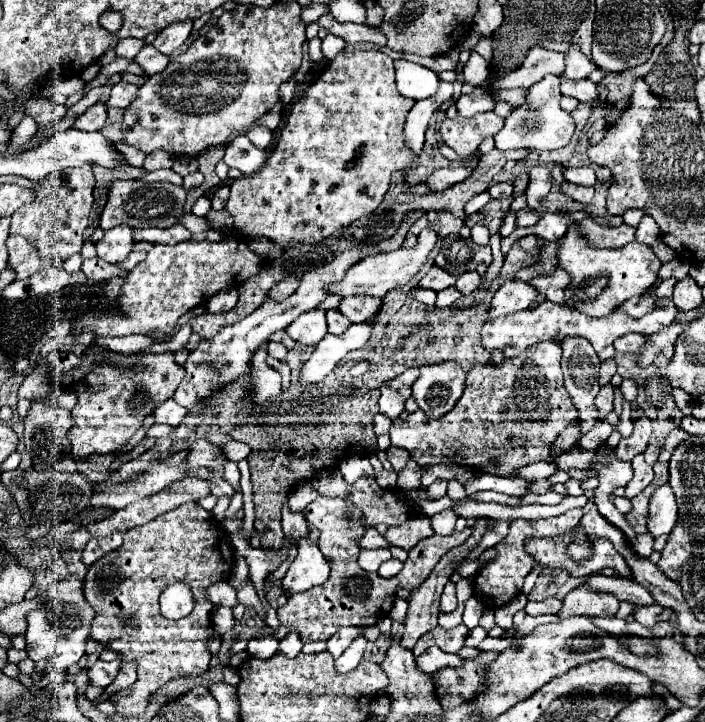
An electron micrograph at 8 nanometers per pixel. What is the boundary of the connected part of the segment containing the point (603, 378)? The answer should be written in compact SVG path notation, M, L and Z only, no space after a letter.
M608 358L600 364L600 384L606 384L610 382L610 378L616 374L616 360L614 358Z

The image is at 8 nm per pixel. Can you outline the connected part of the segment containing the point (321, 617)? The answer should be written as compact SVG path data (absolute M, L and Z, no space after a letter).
M318 496L314 502L310 502L304 508L304 518L310 526L318 528L318 532L320 532L318 546L323 556L326 556L326 560L330 560L330 578L324 584L314 586L306 592L292 594L288 598L286 606L278 608L280 626L274 630L276 640L282 640L288 632L300 634L302 642L326 640L334 632L338 632L340 626L372 626L372 624L380 622L390 612L398 588L404 588L404 590L418 588L428 578L428 574L432 572L432 568L436 566L440 556L444 556L448 550L452 550L456 546L462 546L464 540L472 534L470 528L464 528L462 532L452 532L448 536L426 538L426 542L422 542L422 550L416 550L414 564L404 564L404 570L400 574L380 580L380 576L376 572L364 572L358 568L358 562L356 562L356 556L360 552L356 548L356 540L364 532L364 526L358 524L356 506L352 506L340 498Z

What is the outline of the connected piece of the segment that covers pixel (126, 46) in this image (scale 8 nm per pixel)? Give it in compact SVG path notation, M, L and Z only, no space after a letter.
M124 38L116 44L116 54L124 56L128 60L132 60L136 56L136 52L144 46L144 40L136 40L136 38Z

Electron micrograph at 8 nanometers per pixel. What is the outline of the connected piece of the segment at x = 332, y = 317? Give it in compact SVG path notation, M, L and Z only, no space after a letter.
M328 310L326 312L326 318L328 318L328 330L332 334L342 334L344 330L350 328L350 320L344 318L338 310Z

